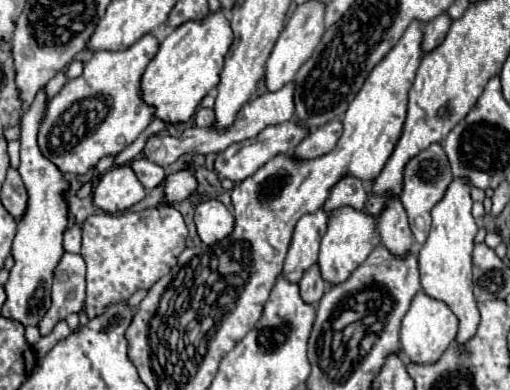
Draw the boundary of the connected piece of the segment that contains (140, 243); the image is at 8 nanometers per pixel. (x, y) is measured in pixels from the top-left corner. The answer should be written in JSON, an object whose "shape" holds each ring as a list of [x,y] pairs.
{"shape":[[[156,206],[140,212],[121,212],[117,214],[96,213],[84,220],[84,238],[82,238],[82,258],[86,262],[86,314],[88,318],[98,318],[108,306],[126,302],[138,290],[150,290],[168,270],[176,264],[178,254],[186,248],[188,230],[182,214],[172,206]]]}

